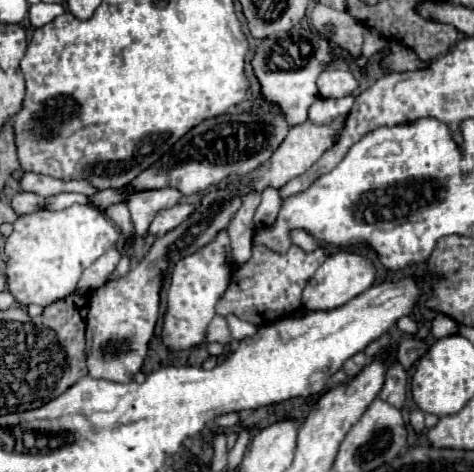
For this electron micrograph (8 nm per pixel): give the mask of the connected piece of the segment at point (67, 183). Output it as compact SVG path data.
M34 172L22 174L20 184L22 184L24 192L34 192L44 198L60 194L60 192L80 192L86 196L92 196L98 192L98 188L90 186L90 182L86 182L86 180L58 180L58 178L34 174Z

